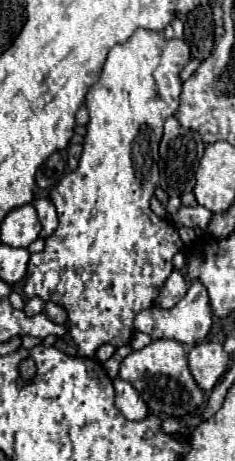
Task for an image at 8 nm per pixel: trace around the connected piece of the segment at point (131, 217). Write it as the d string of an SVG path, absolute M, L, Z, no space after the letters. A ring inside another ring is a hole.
M137 29L126 43L115 45L107 55L99 81L85 95L89 123L79 167L67 173L49 193L59 215L59 227L45 239L45 249L31 255L23 291L27 297L37 295L44 301L61 303L71 317L75 315L75 343L81 357L93 357L103 343L121 347L131 341L133 317L153 305L173 271L173 255L183 249L177 229L149 209L149 199L159 183L157 161L163 123L177 113L179 83L183 83L179 73L189 59L191 47L185 39L167 39L163 33L149 29ZM47 272L49 283L44 287L43 275Z

